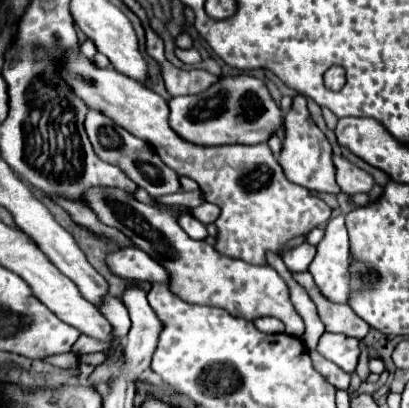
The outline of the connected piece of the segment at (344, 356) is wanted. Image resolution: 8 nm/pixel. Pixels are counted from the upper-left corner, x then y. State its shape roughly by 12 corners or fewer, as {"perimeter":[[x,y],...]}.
{"perimeter":[[322,334],[318,352],[348,374],[360,358],[358,340]]}

